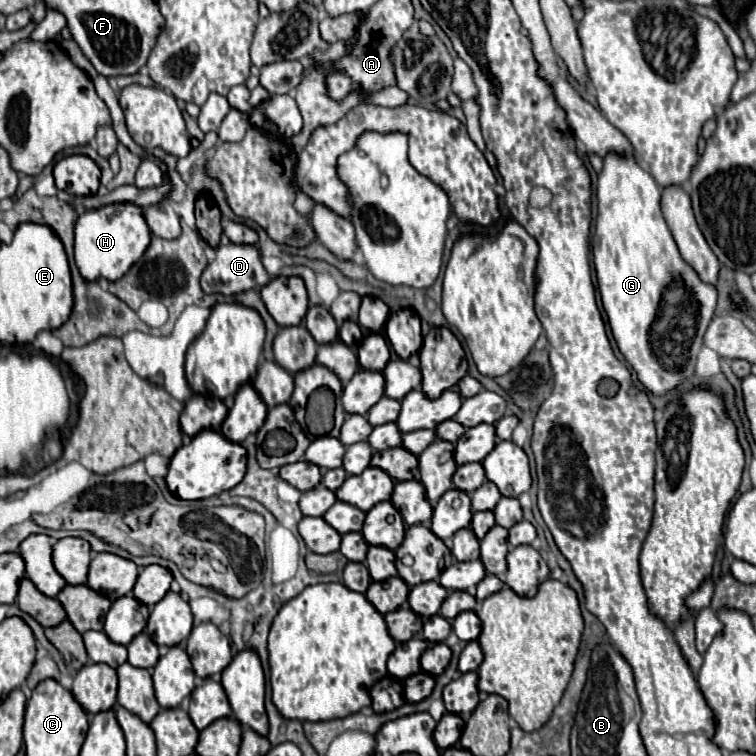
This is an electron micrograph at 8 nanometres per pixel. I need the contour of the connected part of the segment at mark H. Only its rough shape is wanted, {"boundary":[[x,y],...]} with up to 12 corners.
{"boundary":[[130,203],[82,213],[74,259],[84,281],[118,281],[150,245]]}

